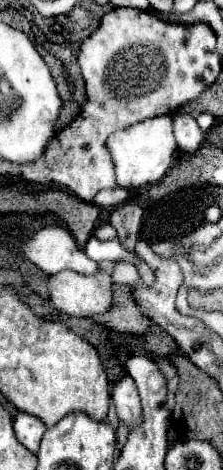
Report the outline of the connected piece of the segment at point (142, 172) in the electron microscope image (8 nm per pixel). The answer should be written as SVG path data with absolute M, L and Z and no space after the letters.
M157 116L125 130L113 132L107 138L107 150L117 168L117 182L123 188L139 188L143 184L159 182L169 170L173 154L177 150L177 142L173 136L173 120L171 116Z

